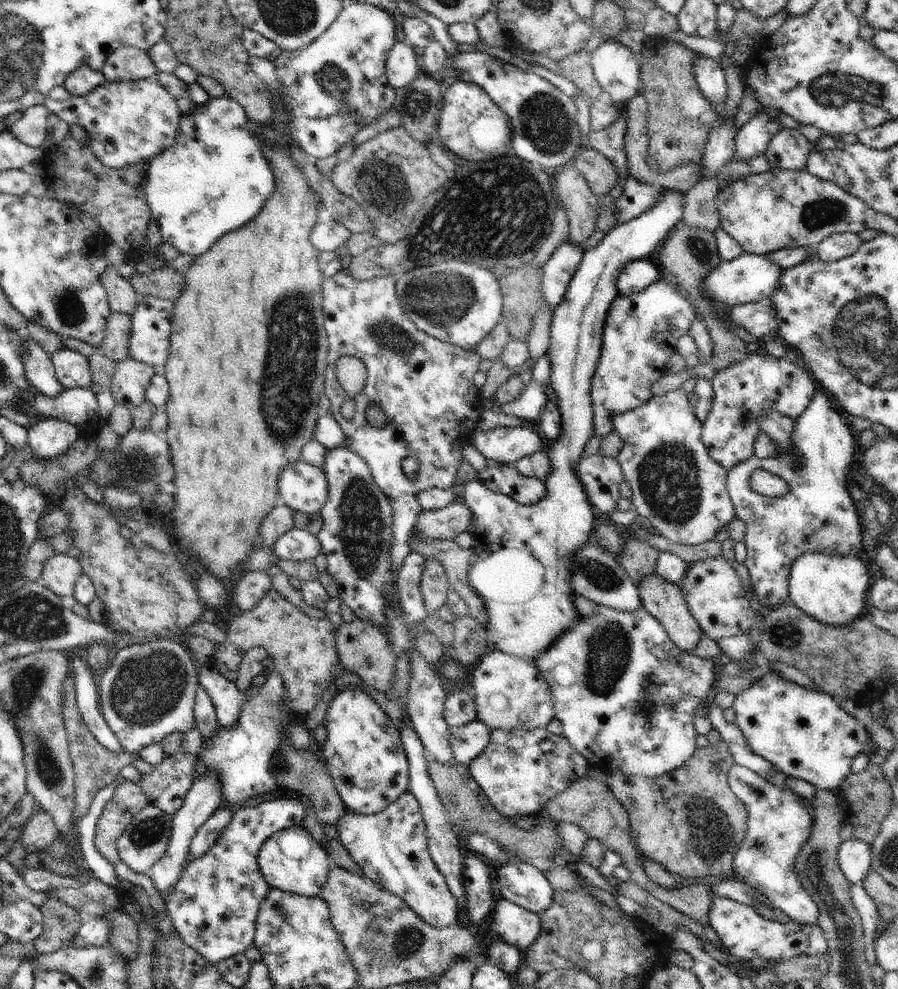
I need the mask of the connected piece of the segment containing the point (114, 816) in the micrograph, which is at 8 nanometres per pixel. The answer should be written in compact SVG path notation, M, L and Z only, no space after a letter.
M119 780L114 795L96 822L94 842L106 862L112 866L122 862L117 847L119 838L130 821L150 804L151 800L144 794L140 785Z

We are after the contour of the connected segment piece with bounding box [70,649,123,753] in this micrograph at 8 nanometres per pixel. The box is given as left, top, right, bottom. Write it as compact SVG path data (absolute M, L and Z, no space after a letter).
M77 649L70 654L75 672L75 699L80 716L102 746L119 753L123 746L102 716L98 690L93 681L94 671L89 668L88 661L84 658L84 649Z

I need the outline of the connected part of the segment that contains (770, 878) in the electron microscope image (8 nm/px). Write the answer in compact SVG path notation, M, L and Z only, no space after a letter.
M738 763L733 764L727 777L730 788L743 800L749 814L745 840L739 845L733 862L734 877L766 895L775 908L780 908L788 918L803 925L818 925L818 905L804 890L794 872L796 857L815 823L803 807L802 798L792 790L778 788Z

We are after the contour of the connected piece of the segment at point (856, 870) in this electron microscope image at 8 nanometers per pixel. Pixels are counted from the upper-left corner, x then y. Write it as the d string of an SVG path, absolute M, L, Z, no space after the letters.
M862 839L842 841L837 852L837 861L843 875L851 884L860 883L870 872L872 847Z

